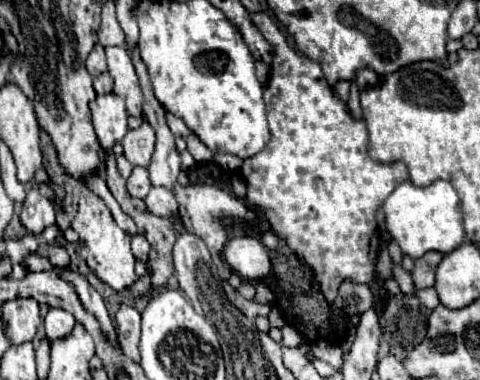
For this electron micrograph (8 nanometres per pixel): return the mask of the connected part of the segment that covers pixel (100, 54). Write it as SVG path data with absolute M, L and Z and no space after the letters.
M100 43L94 45L92 53L86 59L86 69L92 77L98 77L102 73L106 73L106 59L104 59L104 47Z

